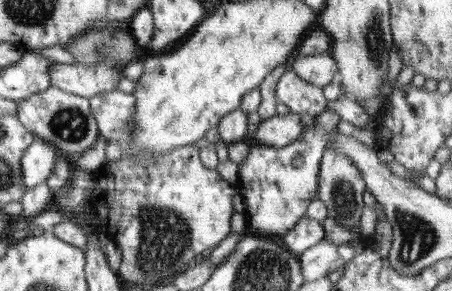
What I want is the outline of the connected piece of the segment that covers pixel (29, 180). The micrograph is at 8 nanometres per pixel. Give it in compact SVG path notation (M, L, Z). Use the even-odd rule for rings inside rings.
M34 140L23 150L20 164L26 190L46 182L55 167L56 148L43 140Z

